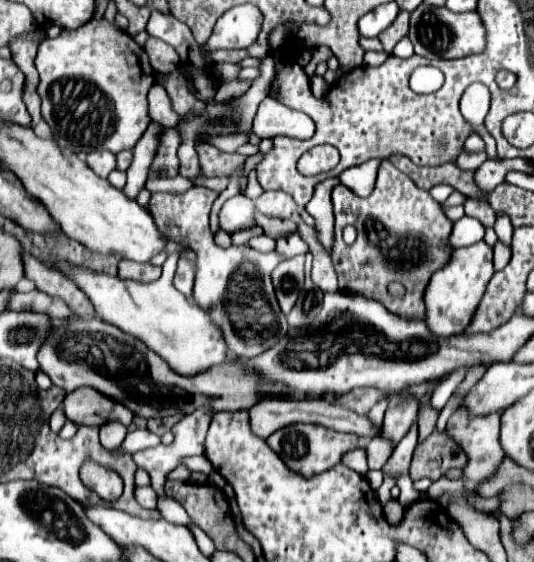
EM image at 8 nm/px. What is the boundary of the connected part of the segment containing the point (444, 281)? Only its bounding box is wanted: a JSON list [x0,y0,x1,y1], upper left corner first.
[423,241,495,337]

